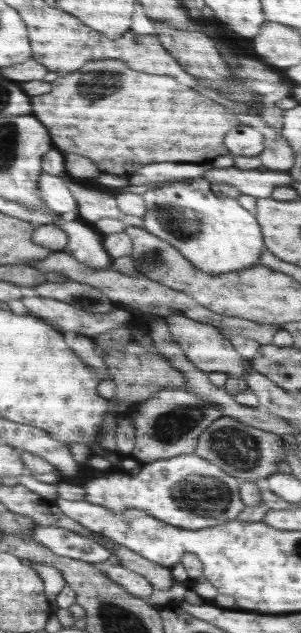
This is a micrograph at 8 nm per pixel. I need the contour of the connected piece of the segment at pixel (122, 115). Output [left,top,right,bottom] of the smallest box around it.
[35,59,239,169]

